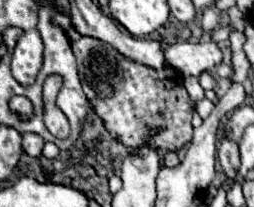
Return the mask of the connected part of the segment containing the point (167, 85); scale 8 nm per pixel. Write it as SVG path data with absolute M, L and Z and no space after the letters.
M82 37L82 41L74 41L72 49L78 61L78 75L82 81L82 89L92 109L104 121L108 133L114 139L118 139L126 147L138 147L146 139L146 129L158 125L164 127L164 131L156 139L152 139L152 145L160 151L178 151L192 141L192 105L182 85L182 77L174 69L152 71L150 67L136 67L136 63L128 63L118 51L112 51L108 43L92 37Z

